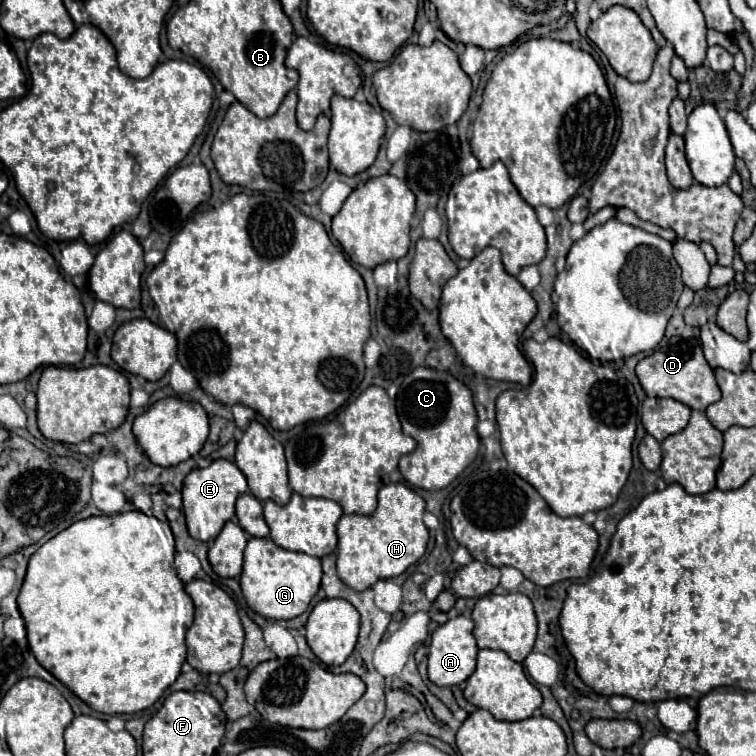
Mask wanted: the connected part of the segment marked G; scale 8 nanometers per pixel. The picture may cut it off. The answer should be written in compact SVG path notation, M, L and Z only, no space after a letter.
M251 537L245 547L241 589L247 605L265 619L293 619L307 611L321 585L321 561L307 553L293 553L275 545L273 539Z

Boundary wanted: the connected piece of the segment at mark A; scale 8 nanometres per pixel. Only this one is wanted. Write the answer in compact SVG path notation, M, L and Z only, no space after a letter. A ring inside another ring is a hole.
M457 615L449 619L445 625L439 625L431 635L429 645L429 679L439 687L451 687L463 683L475 671L475 657L477 657L477 639L473 635L475 623L465 615Z

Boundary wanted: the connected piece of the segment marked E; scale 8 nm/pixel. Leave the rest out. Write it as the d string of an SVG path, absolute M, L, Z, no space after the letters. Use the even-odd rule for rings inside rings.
M215 459L205 469L193 469L183 481L183 513L187 519L187 529L193 539L213 541L223 525L235 517L237 495L247 493L245 475L239 467L227 459Z

